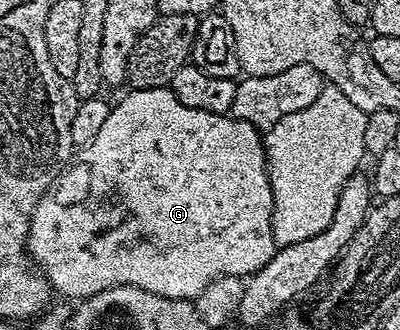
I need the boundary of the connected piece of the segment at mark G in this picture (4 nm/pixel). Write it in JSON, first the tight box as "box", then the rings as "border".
{"box":[27,87,279,301],"border":[[[168,87],[135,89],[126,94],[118,105],[114,104],[110,108],[99,135],[95,135],[89,145],[76,150],[75,156],[51,183],[43,199],[39,199],[33,212],[27,248],[33,264],[44,273],[50,286],[56,292],[58,289],[65,297],[73,297],[72,299],[84,299],[116,285],[138,285],[143,291],[151,291],[160,297],[188,301],[199,296],[203,287],[210,285],[216,277],[244,278],[257,269],[262,269],[279,248],[273,238],[273,192],[262,130],[246,121],[239,121],[232,115],[183,107],[183,103],[175,99],[172,89]]]}

